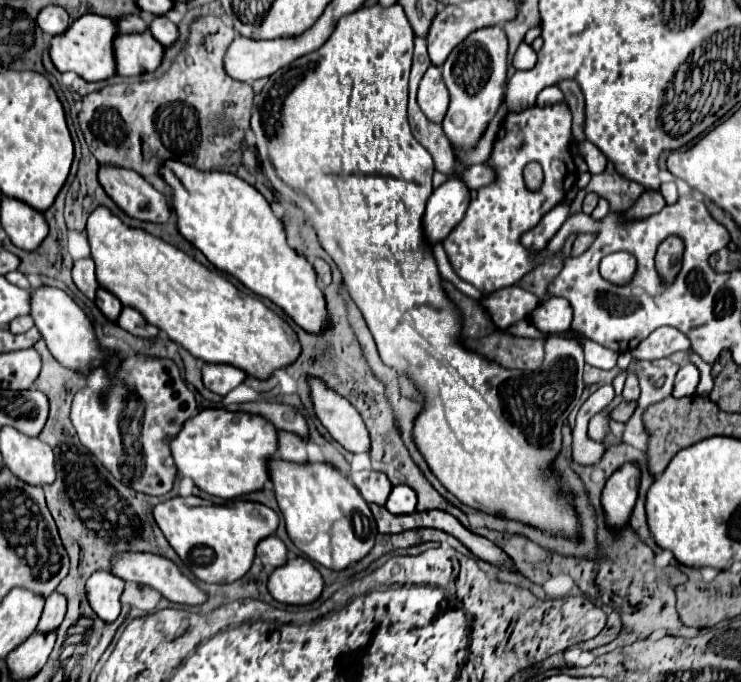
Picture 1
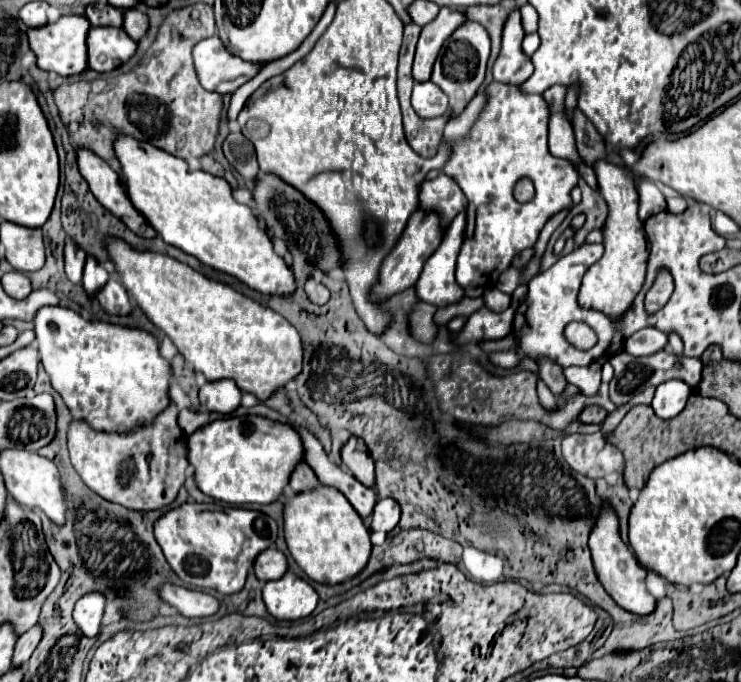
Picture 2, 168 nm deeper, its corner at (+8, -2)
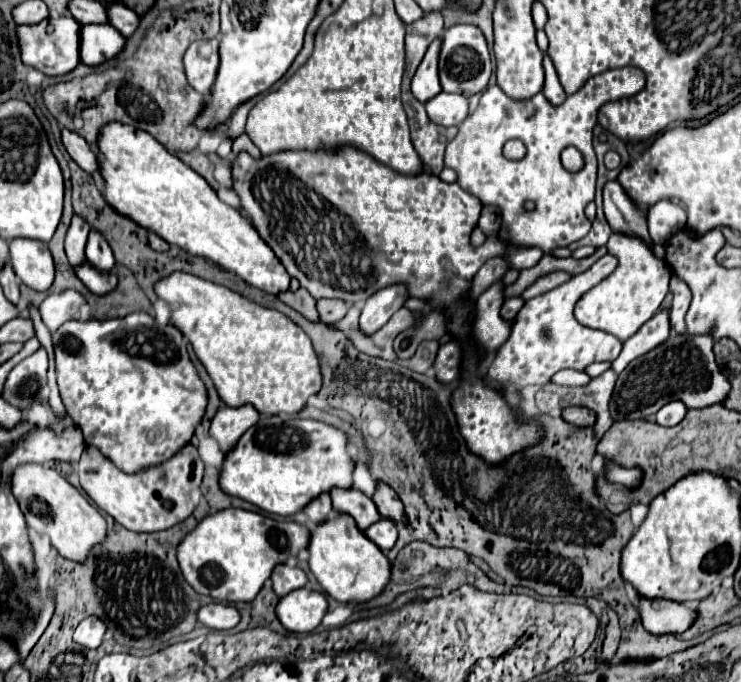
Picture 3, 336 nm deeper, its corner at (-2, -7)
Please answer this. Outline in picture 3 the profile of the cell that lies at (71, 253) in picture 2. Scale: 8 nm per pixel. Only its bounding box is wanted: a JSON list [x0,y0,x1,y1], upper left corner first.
[66,215,90,267]

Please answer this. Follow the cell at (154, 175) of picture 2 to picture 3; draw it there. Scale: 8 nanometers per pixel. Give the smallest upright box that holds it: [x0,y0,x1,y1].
[98,123,290,295]

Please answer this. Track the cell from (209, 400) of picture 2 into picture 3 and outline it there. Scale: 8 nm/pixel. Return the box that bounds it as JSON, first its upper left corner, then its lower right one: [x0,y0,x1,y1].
[210,403,258,453]

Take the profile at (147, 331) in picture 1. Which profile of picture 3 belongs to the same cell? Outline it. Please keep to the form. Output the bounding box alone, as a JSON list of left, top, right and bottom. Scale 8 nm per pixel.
[76,263,118,295]

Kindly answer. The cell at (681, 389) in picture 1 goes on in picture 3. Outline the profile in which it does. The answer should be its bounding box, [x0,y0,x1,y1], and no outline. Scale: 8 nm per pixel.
[656,401,688,427]

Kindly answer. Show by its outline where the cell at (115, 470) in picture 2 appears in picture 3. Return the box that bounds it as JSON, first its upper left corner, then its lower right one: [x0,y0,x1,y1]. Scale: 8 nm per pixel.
[78,445,204,533]

